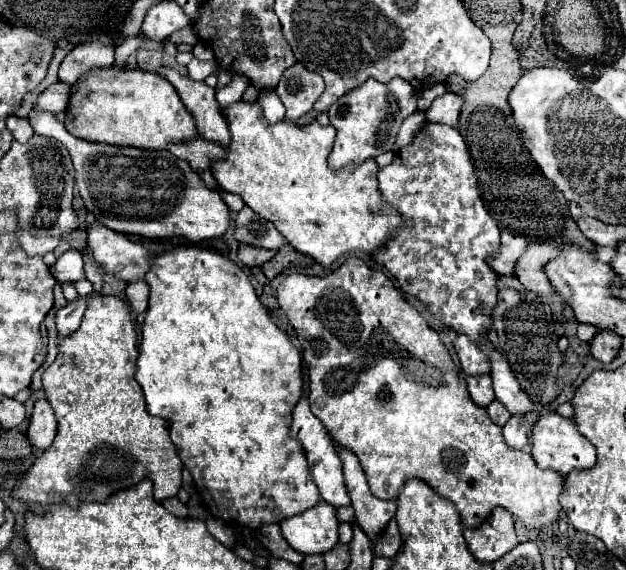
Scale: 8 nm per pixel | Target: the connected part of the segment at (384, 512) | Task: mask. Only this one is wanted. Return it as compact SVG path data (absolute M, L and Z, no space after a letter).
M338 444L336 450L344 464L344 478L346 478L348 494L352 498L352 508L356 512L356 522L370 536L370 540L376 540L376 536L380 536L386 524L394 518L396 502L376 498L368 488L358 458L352 452L344 452Z

